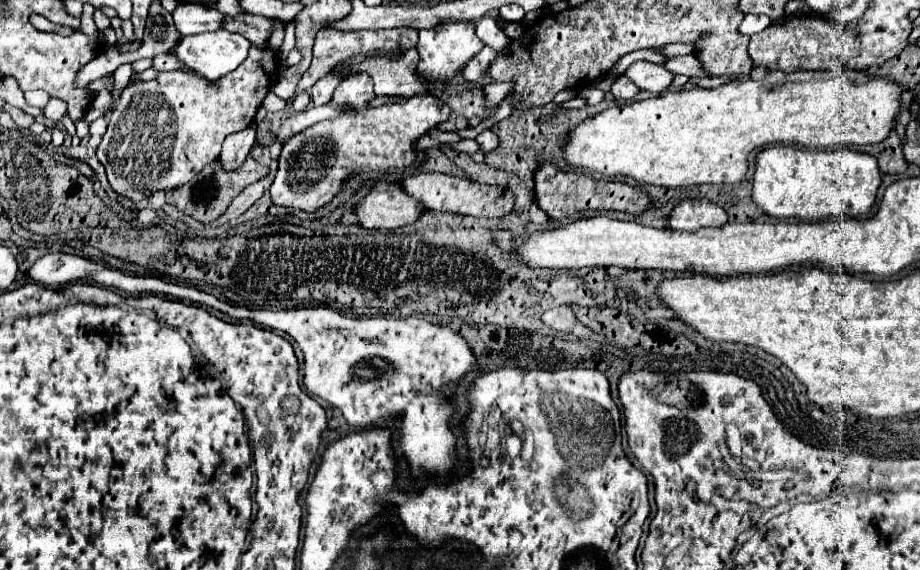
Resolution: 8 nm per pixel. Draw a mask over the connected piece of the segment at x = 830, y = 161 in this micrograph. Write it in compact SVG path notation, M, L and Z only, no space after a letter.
M772 145L756 159L752 199L770 217L798 217L804 221L824 221L840 217L862 217L870 213L878 187L880 171L876 157L856 149L810 151L790 145Z

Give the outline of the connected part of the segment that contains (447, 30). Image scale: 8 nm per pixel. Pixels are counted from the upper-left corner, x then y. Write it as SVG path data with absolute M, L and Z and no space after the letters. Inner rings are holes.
M448 21L448 23L438 23L432 29L422 29L418 31L418 67L416 75L424 83L446 83L448 79L456 77L462 73L466 67L468 59L478 55L478 51L484 47L484 43L476 37L474 33L474 23L470 21Z

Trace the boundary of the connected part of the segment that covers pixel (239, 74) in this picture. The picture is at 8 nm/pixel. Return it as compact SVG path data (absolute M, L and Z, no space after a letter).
M252 45L246 61L238 69L216 81L214 85L210 85L208 79L196 73L168 71L160 73L158 79L154 81L140 81L136 85L126 87L120 95L118 107L110 115L110 123L102 137L102 143L98 145L98 161L106 167L110 187L118 195L128 197L130 201L142 201L142 195L150 197L156 191L166 189L172 191L188 183L202 167L218 159L226 135L242 131L250 123L254 123L262 99L278 81L276 69L278 69L276 53L268 45L264 47Z

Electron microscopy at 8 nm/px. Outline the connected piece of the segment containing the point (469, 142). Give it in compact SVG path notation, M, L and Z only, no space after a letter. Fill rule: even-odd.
M462 139L453 145L448 145L449 147L453 148L456 153L467 153L472 154L478 151L478 143L475 139Z

